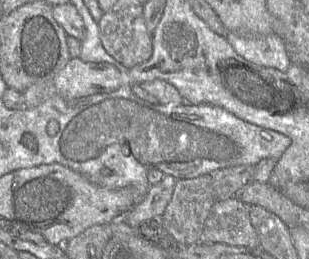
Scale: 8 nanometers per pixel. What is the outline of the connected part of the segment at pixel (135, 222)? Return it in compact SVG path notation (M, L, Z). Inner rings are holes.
M163 176L158 184L150 186L145 197L123 217L124 221L131 228L138 229L147 220L160 219L172 198L176 181L173 176Z

